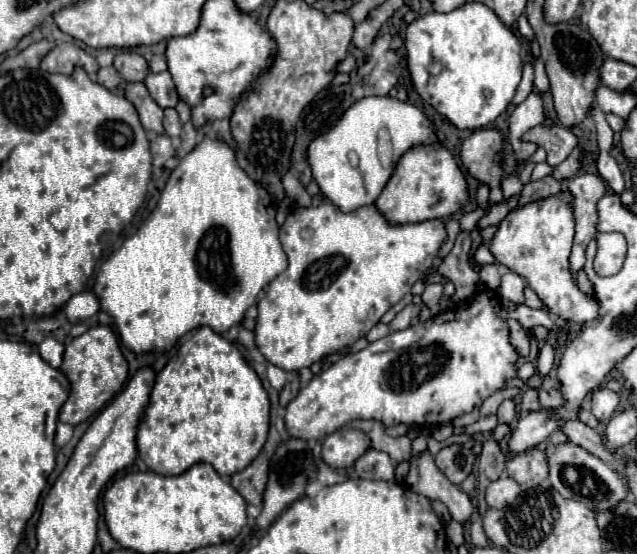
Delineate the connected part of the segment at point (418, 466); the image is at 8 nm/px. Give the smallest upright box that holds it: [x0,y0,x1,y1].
[407,452,473,522]

